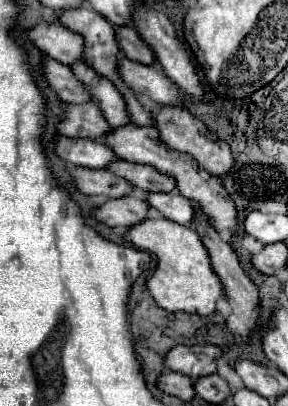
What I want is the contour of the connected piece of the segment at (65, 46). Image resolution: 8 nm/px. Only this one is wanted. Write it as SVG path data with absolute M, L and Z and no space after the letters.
M37 24L25 32L25 38L31 40L41 52L51 56L53 60L59 60L61 64L73 64L81 60L81 36L63 26Z

